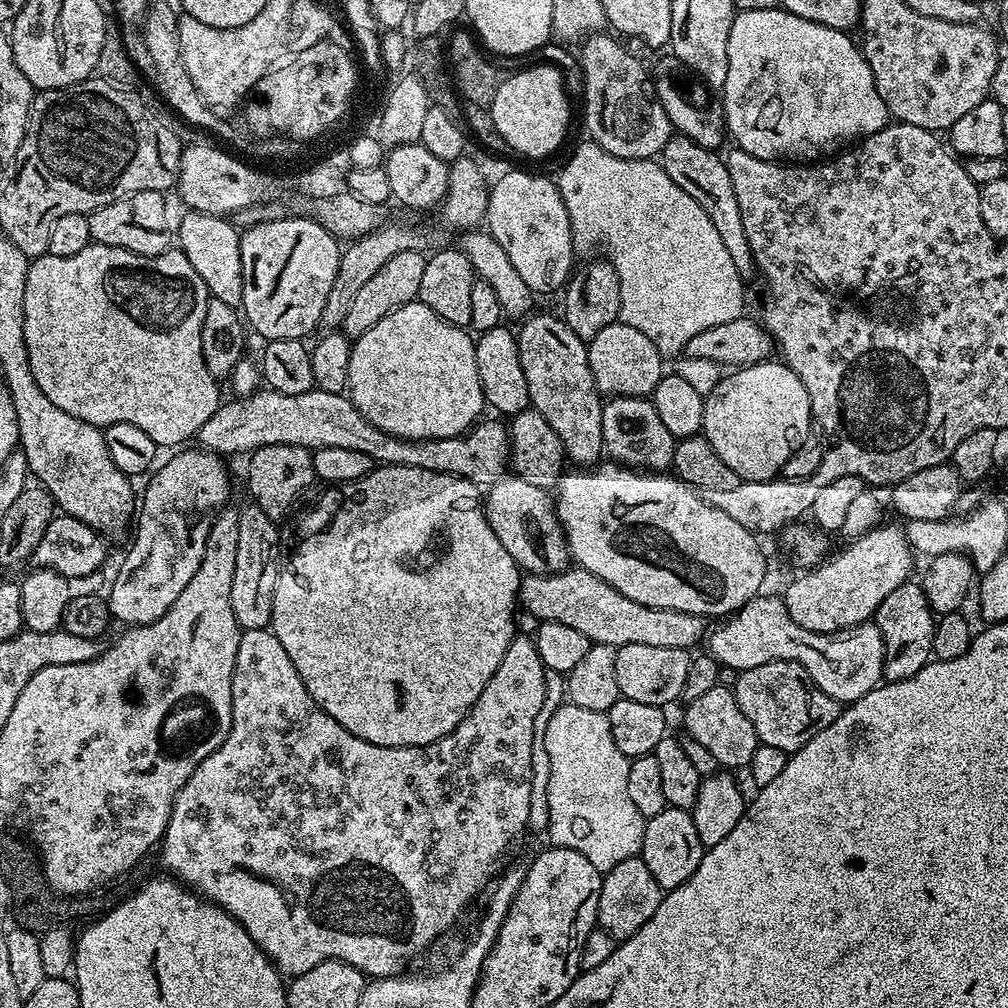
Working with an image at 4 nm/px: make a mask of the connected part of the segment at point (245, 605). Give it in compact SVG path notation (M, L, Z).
M255 506L245 507L238 522L238 559L234 562L234 582L230 582L230 606L234 610L234 618L241 629L268 628L272 622L274 606L274 590L276 578L280 575L281 565L276 564L276 547L280 544L280 536L276 533L277 521L269 518L264 511Z

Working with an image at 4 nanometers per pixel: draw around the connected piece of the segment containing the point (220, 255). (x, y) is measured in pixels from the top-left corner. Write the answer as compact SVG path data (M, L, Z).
M188 210L183 214L185 216L180 220L180 236L178 232L179 251L184 252L186 258L190 258L190 266L194 266L198 278L202 278L202 282L208 287L209 297L218 298L221 302L226 302L226 306L239 309L244 303L241 229L231 219L222 216L195 210Z

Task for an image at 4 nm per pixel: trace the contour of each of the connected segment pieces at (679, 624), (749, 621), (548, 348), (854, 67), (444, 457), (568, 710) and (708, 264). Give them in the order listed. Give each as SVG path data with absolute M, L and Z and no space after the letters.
M569 566L562 572L549 572L543 576L525 575L520 581L520 595L518 604L532 616L537 616L537 621L562 622L562 626L571 626L573 630L579 630L586 634L586 638L593 644L605 644L621 648L627 644L634 646L663 646L669 650L692 650L696 643L705 639L710 624L705 617L695 616L682 610L670 610L669 608L655 608L654 606L642 606L642 602L634 602L634 598L626 598L626 594L618 594L614 586L602 582L594 574L590 574L585 568Z
M761 594L717 624L720 625L717 628L715 625L706 636L707 655L738 674L766 666L766 662L789 660L804 667L827 696L844 706L874 690L884 675L884 643L875 622L834 633L802 630L802 626L790 618L790 610L786 610L779 595Z
M536 312L521 324L522 328L517 331L519 357L531 407L546 418L551 429L561 438L565 455L571 463L574 461L578 466L595 465L604 454L603 399L592 376L587 343L578 338L557 315L554 317Z
M767 8L766 10L746 10L737 12L730 26L730 46L728 47L728 65L726 66L726 82L722 89L724 106L724 122L726 132L734 139L735 147L746 150L746 154L754 154L754 158L775 160L777 162L820 162L849 146L855 145L865 136L882 130L890 123L886 110L886 102L882 102L882 94L878 94L878 86L870 66L866 62L861 45L851 40L847 31L830 26L822 26L818 22L810 22L806 18L798 18L798 14L785 12L783 8Z
M257 390L232 401L221 403L214 414L196 432L195 443L205 452L214 452L221 457L229 458L235 452L251 454L262 446L302 446L309 450L318 448L341 448L342 450L358 450L358 454L366 454L377 465L393 464L394 466L414 466L431 472L441 472L451 476L461 476L481 486L491 486L501 479L510 468L510 441L508 428L500 425L499 419L481 419L472 425L461 436L450 438L434 438L433 440L403 440L397 436L388 436L386 430L378 430L374 422L370 422L354 407L347 395L338 392L321 392L313 390L306 394L282 394L271 390Z
M563 703L547 723L545 748L550 758L550 818L546 822L548 836L552 839L549 841L558 848L578 850L578 854L582 854L582 858L588 859L602 874L614 870L614 866L626 862L626 858L639 856L646 817L638 814L634 801L630 799L626 783L630 774L630 757L622 754L614 743L608 714Z
M591 142L580 144L576 148L576 153L564 164L564 169L558 175L558 187L562 194L562 202L566 206L566 214L570 218L572 227L572 247L577 253L592 252L595 248L601 248L603 255L612 263L614 270L620 279L620 318L619 321L629 326L634 326L640 333L646 334L654 346L658 348L664 358L676 358L685 351L687 343L694 335L708 330L710 327L721 326L723 323L732 322L743 317L744 310L744 284L742 275L735 269L733 259L730 258L729 251L723 245L721 237L718 235L717 227L710 222L710 217L702 210L690 196L682 190L681 186L670 180L670 175L660 162L641 162L638 160L627 160L618 158L614 154L604 152L602 146Z

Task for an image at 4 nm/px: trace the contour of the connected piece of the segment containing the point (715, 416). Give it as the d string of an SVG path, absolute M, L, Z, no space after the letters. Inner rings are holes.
M765 362L746 364L737 367L729 374L721 375L720 381L711 393L704 396L704 426L702 434L718 450L718 458L740 476L741 481L771 480L779 477L784 471L784 463L790 454L799 446L813 427L812 403L802 378L794 374L783 362Z

